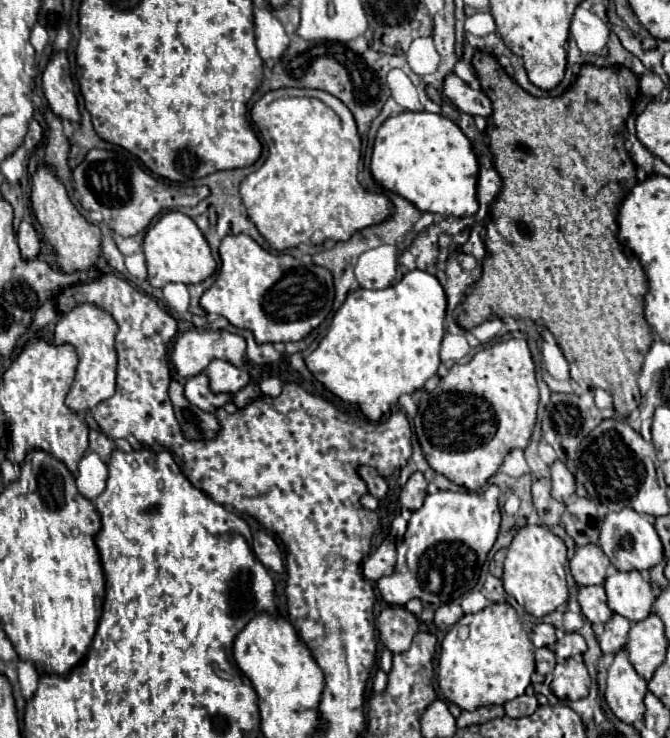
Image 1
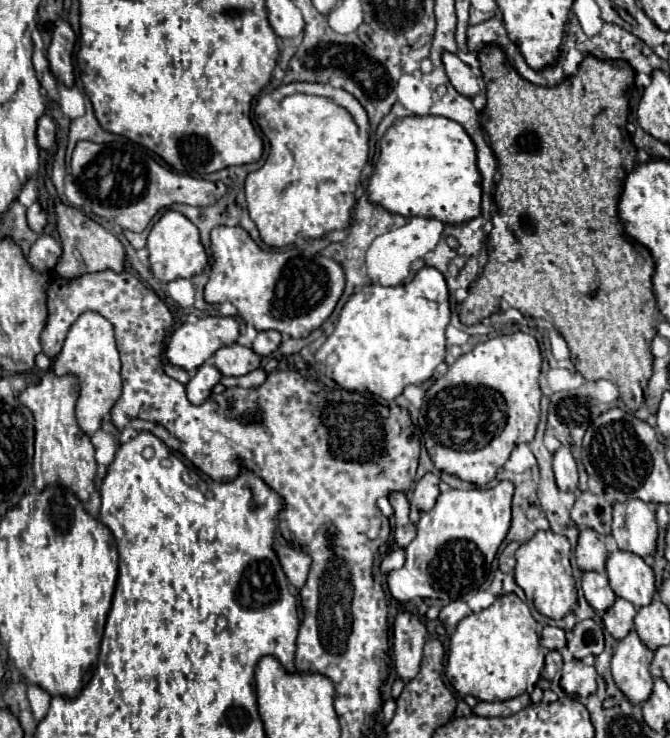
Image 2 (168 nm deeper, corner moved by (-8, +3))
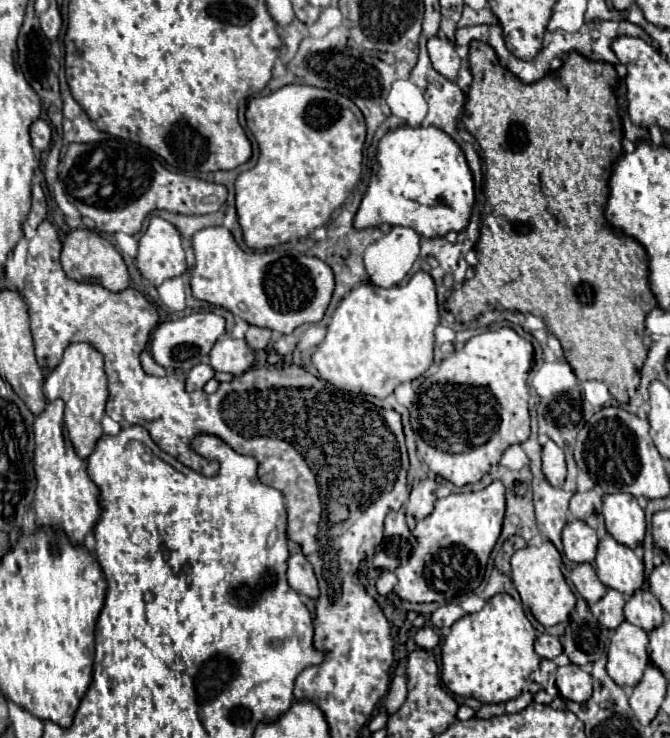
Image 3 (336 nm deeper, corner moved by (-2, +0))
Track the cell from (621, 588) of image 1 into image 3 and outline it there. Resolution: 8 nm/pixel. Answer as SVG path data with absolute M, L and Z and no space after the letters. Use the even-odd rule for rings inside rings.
M607 535L597 549L595 567L601 583L623 595L633 595L643 585L643 561L635 553Z

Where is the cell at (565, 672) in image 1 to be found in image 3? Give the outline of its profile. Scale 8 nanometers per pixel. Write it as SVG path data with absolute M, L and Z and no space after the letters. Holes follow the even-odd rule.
M569 663L557 669L557 689L563 699L583 703L591 697L591 675Z

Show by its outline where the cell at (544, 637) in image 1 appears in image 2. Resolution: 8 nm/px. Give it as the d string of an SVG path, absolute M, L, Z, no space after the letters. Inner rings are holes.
M545 626L543 634L540 635L540 644L547 650L563 650L567 644L565 632L555 626Z

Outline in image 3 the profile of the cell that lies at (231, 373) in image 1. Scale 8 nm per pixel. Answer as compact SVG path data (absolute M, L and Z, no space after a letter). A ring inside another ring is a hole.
M223 335L221 339L217 339L209 357L211 357L211 367L215 371L225 371L231 375L245 373L255 361L253 351L247 347L245 341L233 339L229 335Z

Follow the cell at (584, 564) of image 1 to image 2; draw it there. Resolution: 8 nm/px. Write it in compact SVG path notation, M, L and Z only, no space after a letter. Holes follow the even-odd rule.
M583 528L579 532L575 556L577 556L577 566L583 572L589 572L589 570L605 572L605 562L609 558L609 552L605 548L605 538L593 532L591 528Z

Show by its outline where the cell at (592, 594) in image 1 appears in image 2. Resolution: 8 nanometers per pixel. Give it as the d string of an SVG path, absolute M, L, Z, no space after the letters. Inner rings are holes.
M585 572L581 578L581 590L597 616L603 616L617 598L609 586L605 572Z

